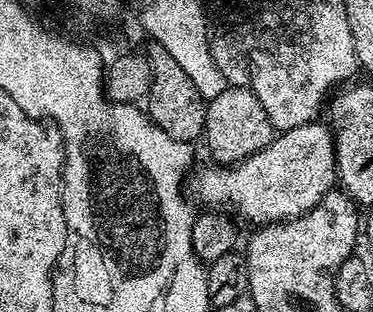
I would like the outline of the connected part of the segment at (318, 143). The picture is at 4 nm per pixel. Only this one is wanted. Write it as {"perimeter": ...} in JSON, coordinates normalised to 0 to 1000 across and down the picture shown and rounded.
{"perimeter":[[[855,385],[759,417],[748,433],[732,436],[727,458],[702,471],[702,484],[670,497],[657,516],[633,519],[630,529],[555,526],[512,558],[512,628],[525,628],[547,663],[614,657],[625,670],[619,679],[646,712],[668,708],[676,728],[804,696],[855,657],[879,609],[903,590],[895,442],[887,410]]]}

